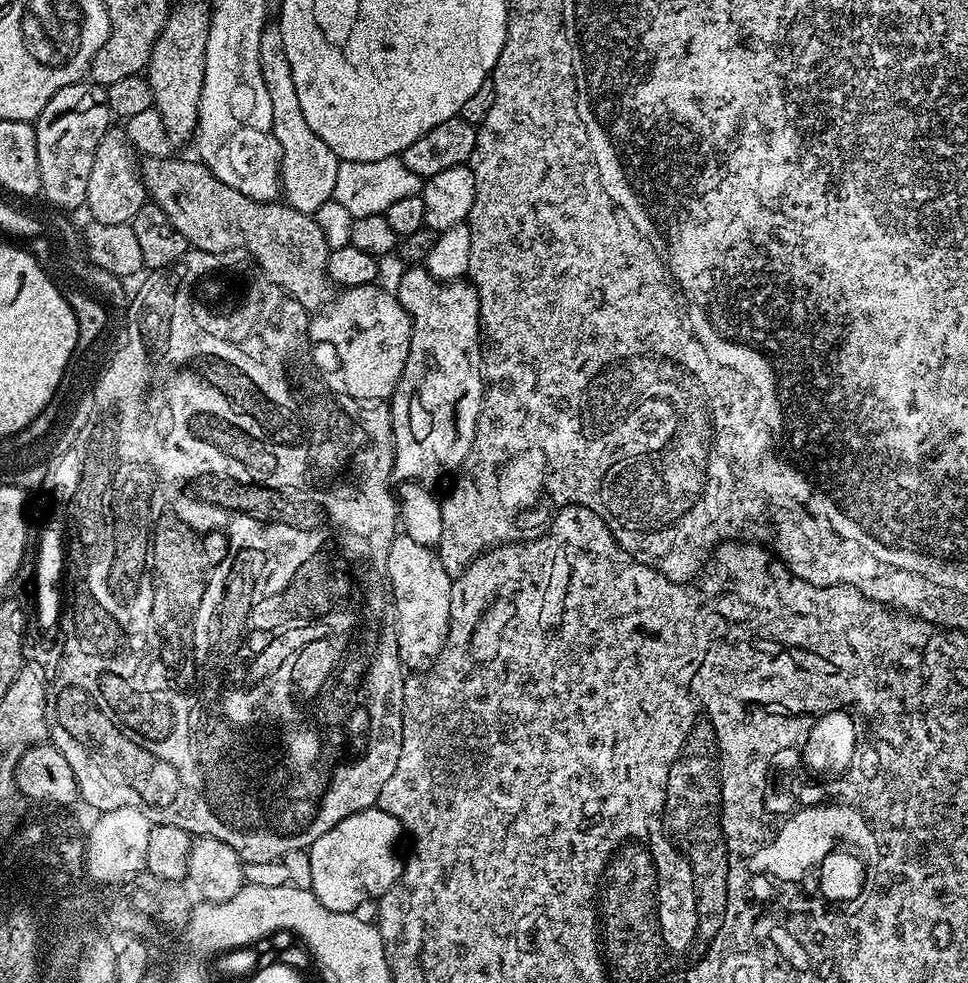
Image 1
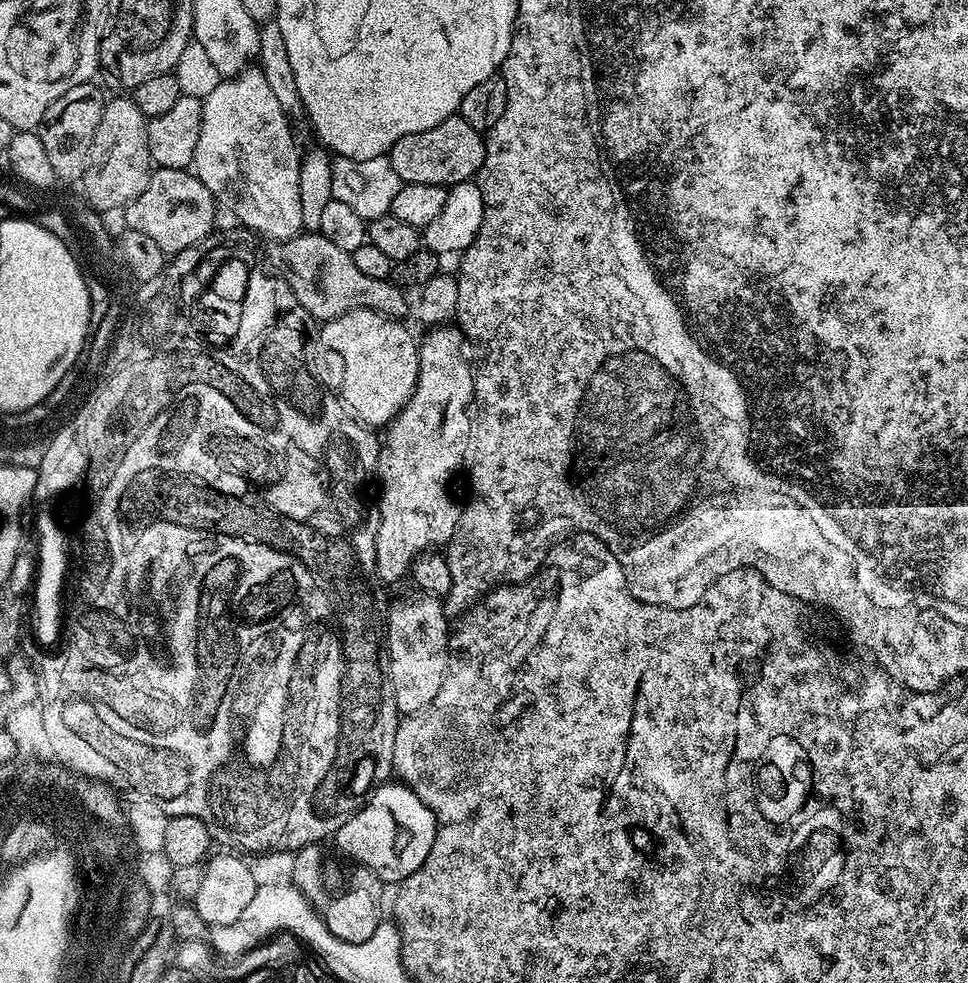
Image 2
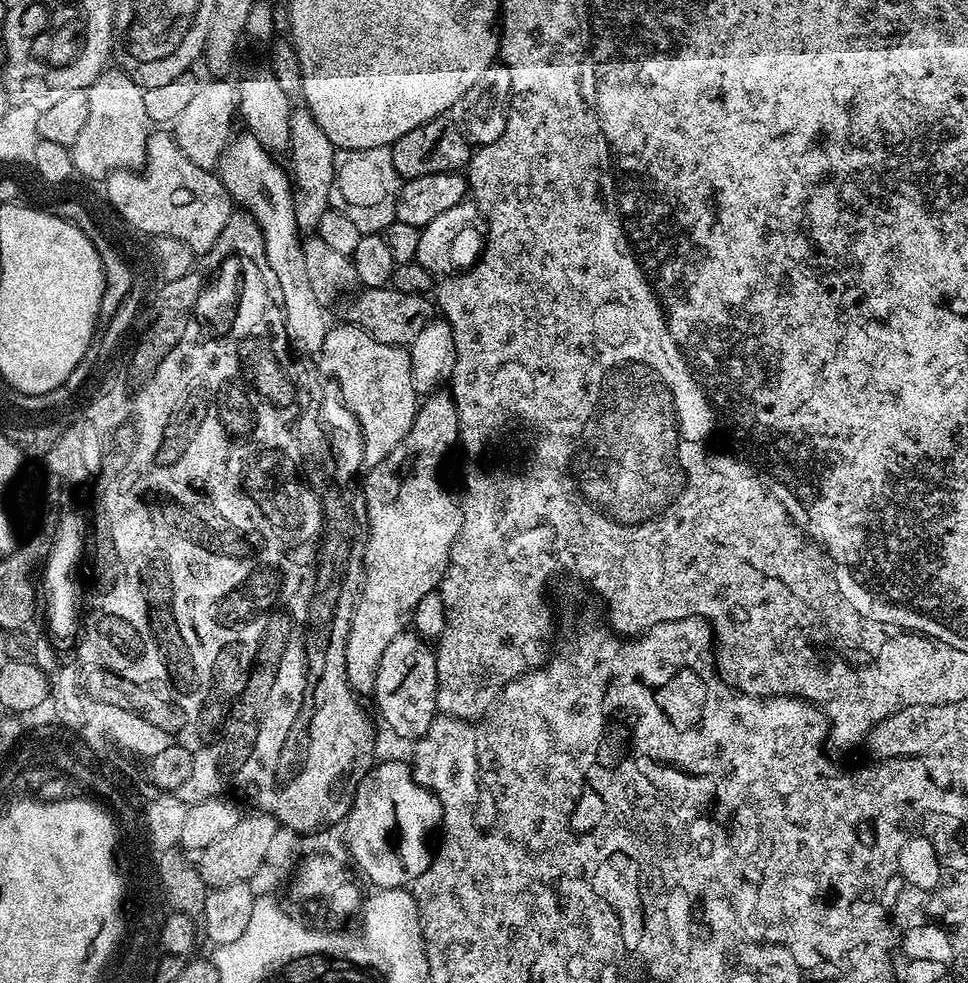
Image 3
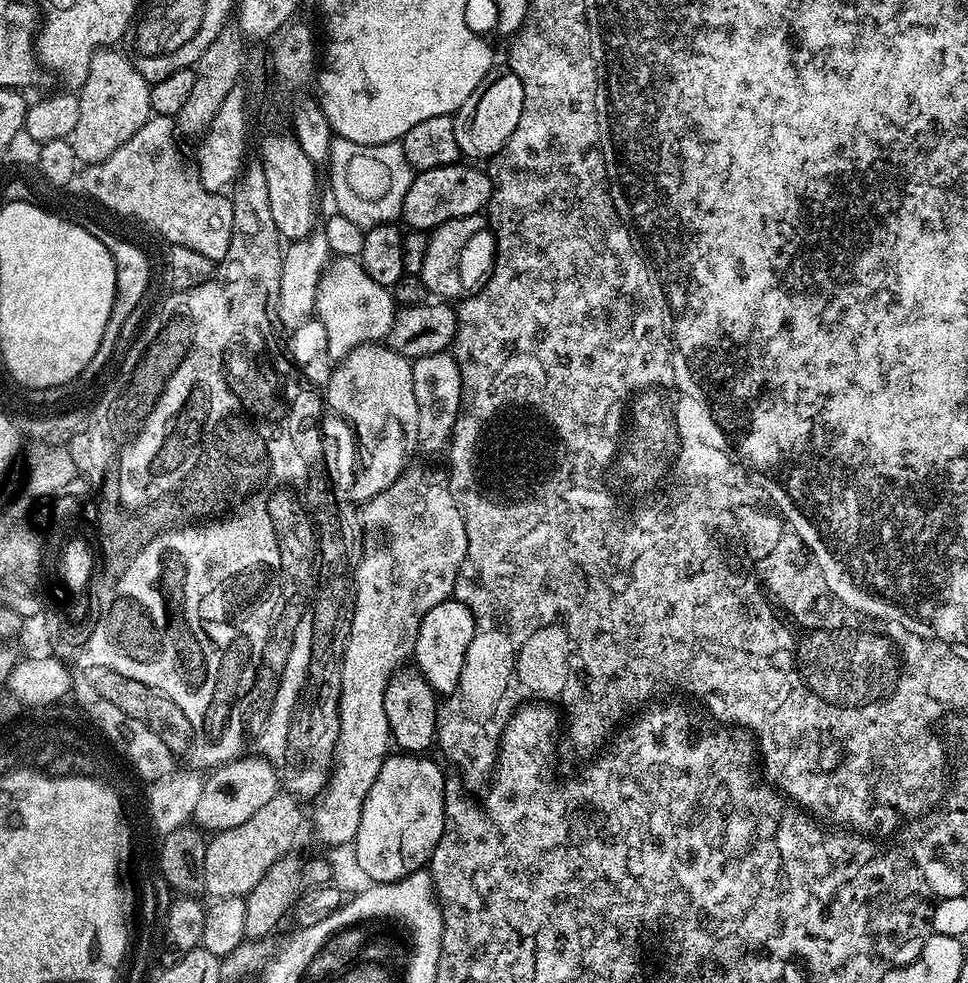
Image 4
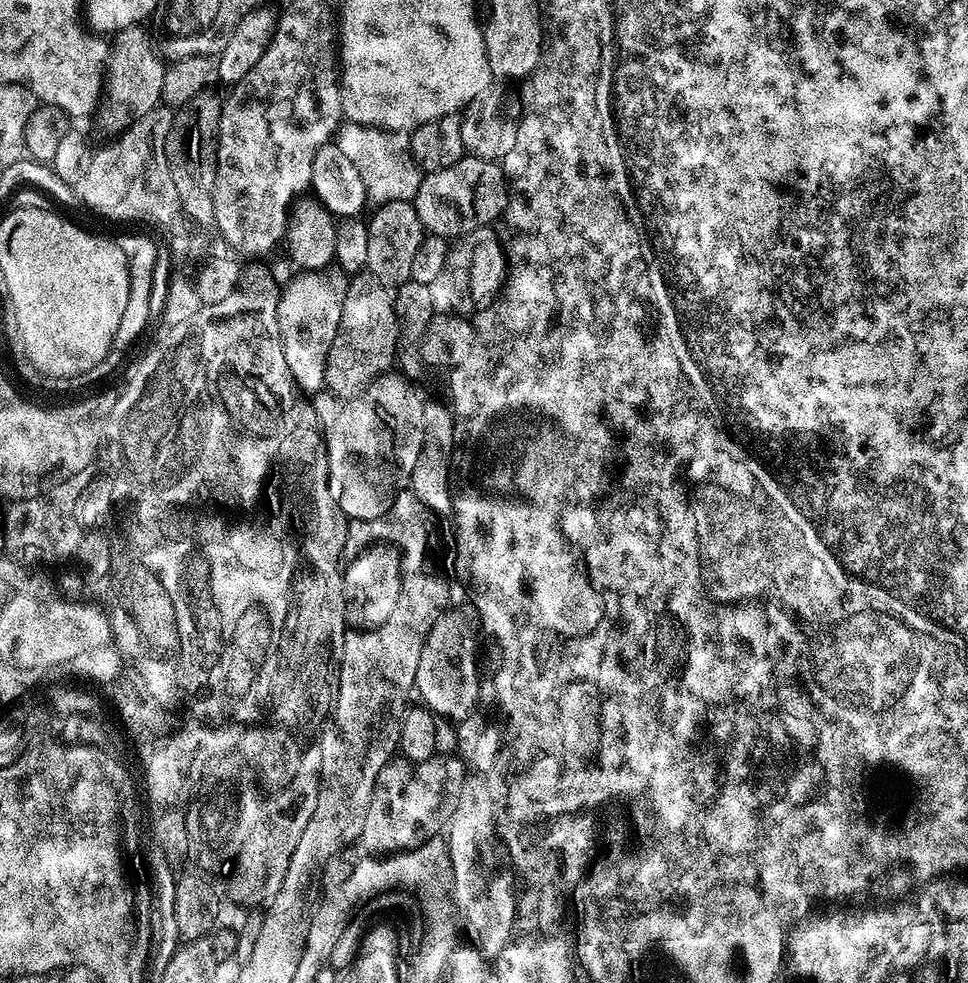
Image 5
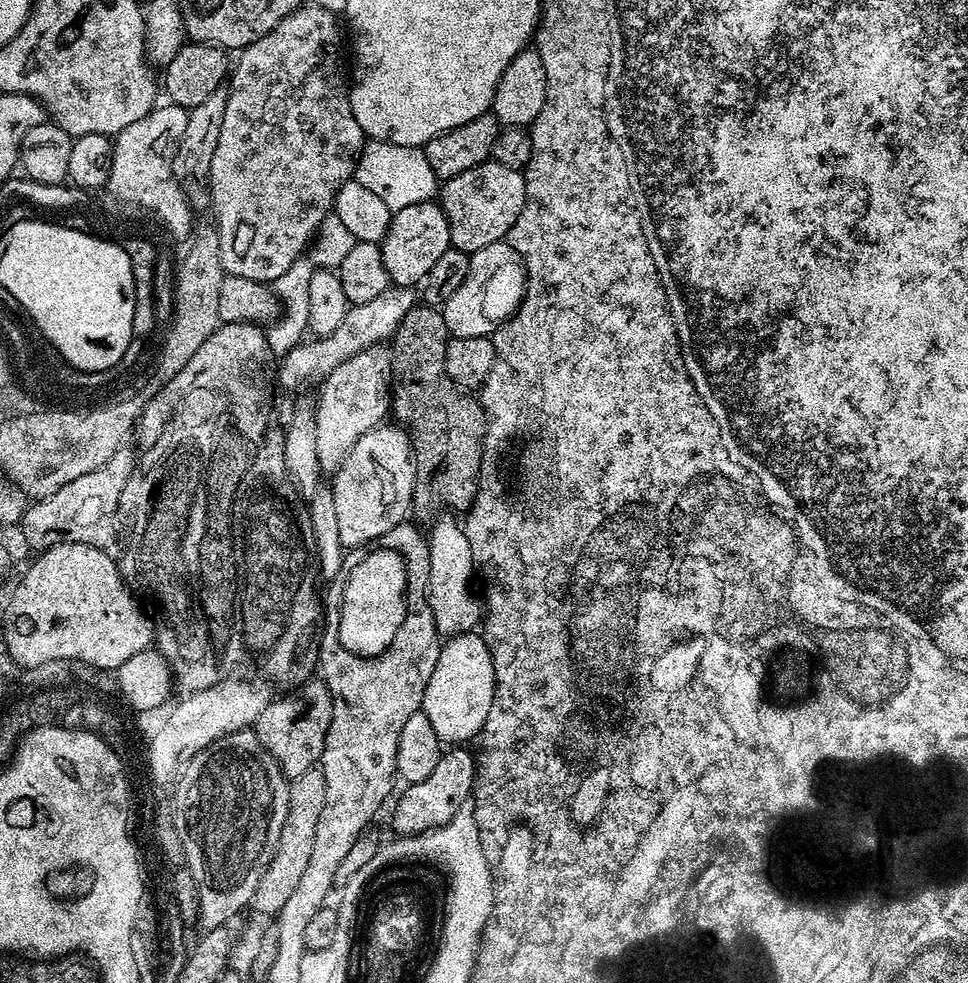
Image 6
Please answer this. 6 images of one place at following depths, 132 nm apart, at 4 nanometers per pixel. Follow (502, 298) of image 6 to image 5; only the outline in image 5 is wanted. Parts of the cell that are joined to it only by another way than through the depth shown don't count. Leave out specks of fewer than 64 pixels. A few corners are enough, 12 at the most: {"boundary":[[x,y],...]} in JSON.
{"boundary":[[496,230],[467,232],[430,284],[437,313],[468,318],[497,299]]}

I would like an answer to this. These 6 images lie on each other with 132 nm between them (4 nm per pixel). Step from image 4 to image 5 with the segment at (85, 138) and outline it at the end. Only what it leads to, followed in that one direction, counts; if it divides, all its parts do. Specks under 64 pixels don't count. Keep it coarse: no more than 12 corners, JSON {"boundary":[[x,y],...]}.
{"boundary":[[144,24],[111,41],[98,109],[123,132],[161,103],[166,64]]}

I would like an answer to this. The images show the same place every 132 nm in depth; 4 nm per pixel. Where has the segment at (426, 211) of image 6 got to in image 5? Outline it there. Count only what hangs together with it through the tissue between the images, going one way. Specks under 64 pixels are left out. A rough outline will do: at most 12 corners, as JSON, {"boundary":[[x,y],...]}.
{"boundary":[[411,200],[366,220],[367,275],[395,290],[411,280],[426,235]]}

